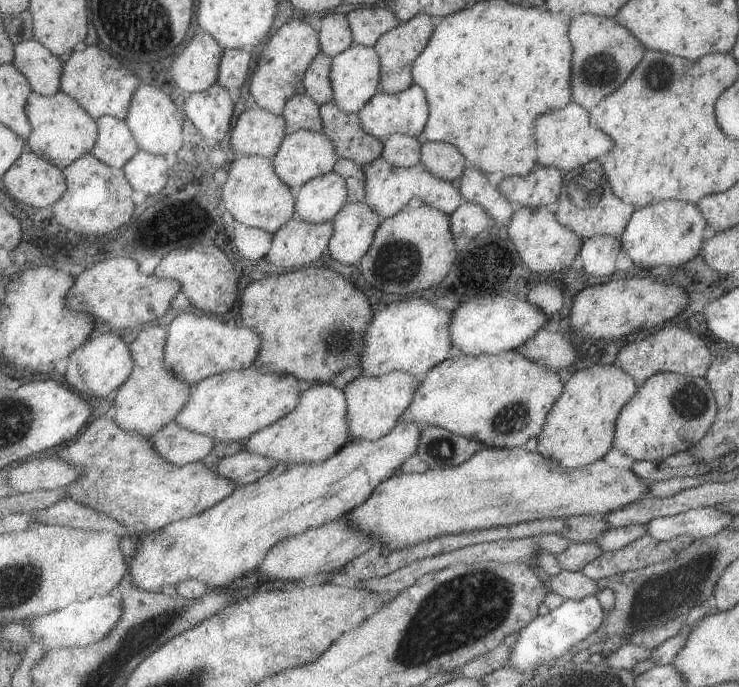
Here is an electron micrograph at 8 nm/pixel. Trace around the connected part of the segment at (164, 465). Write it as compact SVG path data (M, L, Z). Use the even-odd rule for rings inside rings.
M113 406L91 422L71 446L56 454L84 470L79 481L63 489L71 499L111 515L137 535L157 533L176 521L202 514L236 492L239 485L213 472L203 462L183 467L168 462L149 437L125 431L116 422L116 412Z

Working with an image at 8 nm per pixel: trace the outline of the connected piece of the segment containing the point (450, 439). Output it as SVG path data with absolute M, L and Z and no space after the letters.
M420 426L421 438L416 456L430 470L449 469L486 448L485 444L453 435L440 427Z

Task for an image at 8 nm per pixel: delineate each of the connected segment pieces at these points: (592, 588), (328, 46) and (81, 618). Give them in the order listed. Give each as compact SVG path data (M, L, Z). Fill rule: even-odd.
M560 571L549 577L551 592L561 596L563 600L579 601L595 595L601 589L595 581L586 578L580 571Z
M330 14L320 21L322 53L333 58L354 46L352 24L345 14Z
M114 593L107 596L97 596L89 601L76 601L64 610L30 620L28 623L34 631L36 642L46 645L51 650L97 645L112 634L123 616L123 599L118 593ZM117 600L121 600L121 602L117 602Z

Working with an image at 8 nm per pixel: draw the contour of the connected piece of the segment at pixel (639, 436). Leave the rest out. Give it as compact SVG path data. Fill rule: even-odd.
M656 373L636 388L635 395L621 408L614 425L612 447L621 450L632 461L655 461L663 463L663 459L678 452L687 451L703 438L715 418L716 407L714 397L703 377L685 377L676 373Z

